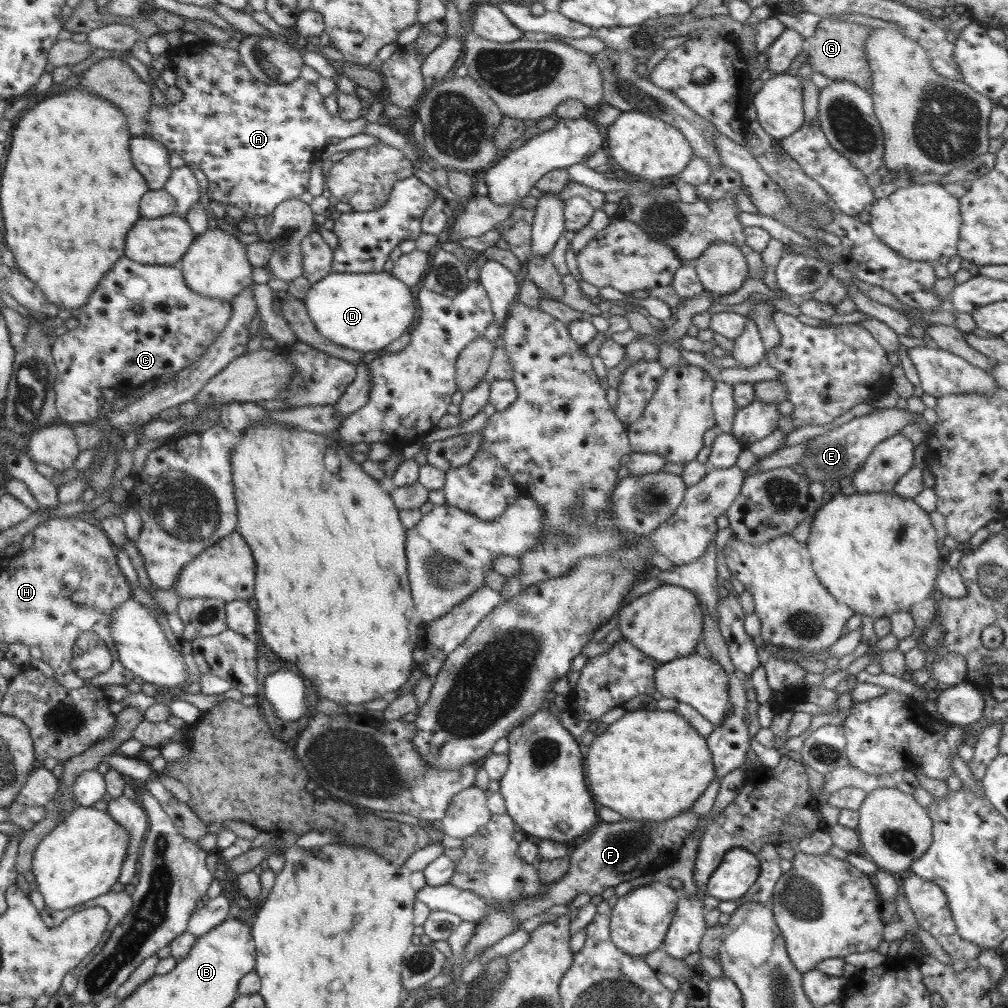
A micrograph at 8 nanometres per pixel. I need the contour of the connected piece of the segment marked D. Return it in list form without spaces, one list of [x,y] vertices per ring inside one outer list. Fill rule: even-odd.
[[[386,271],[332,272],[309,284],[303,303],[316,330],[324,338],[363,353],[386,348],[390,342],[408,332],[418,316],[415,289]]]

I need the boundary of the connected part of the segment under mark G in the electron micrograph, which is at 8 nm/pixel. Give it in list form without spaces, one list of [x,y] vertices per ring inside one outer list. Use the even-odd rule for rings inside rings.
[[[834,18],[822,19],[814,32],[805,42],[804,50],[808,52],[808,63],[813,72],[820,72],[832,81],[848,81],[860,88],[872,88],[872,72],[870,72],[868,58],[865,56],[865,41],[869,38],[872,27],[861,26],[857,23],[837,20]]]

